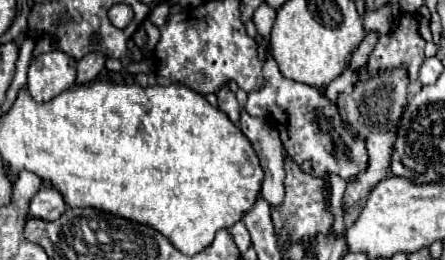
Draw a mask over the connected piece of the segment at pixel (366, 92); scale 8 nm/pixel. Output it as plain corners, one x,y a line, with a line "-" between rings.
395,69
395,71
387,71
381,73
365,83
357,83
353,93
345,95
341,93
337,103
341,107
341,115
343,119
351,125
351,131
355,135
361,135
367,143
367,151
369,151
369,167
363,175
355,177
349,181
347,189
345,189
345,197
343,197
343,209
351,211
355,205
363,203
369,195
369,191
387,177
389,171
389,157
391,157
391,145
395,141
395,131
397,131
397,121
407,105
407,71
405,69

